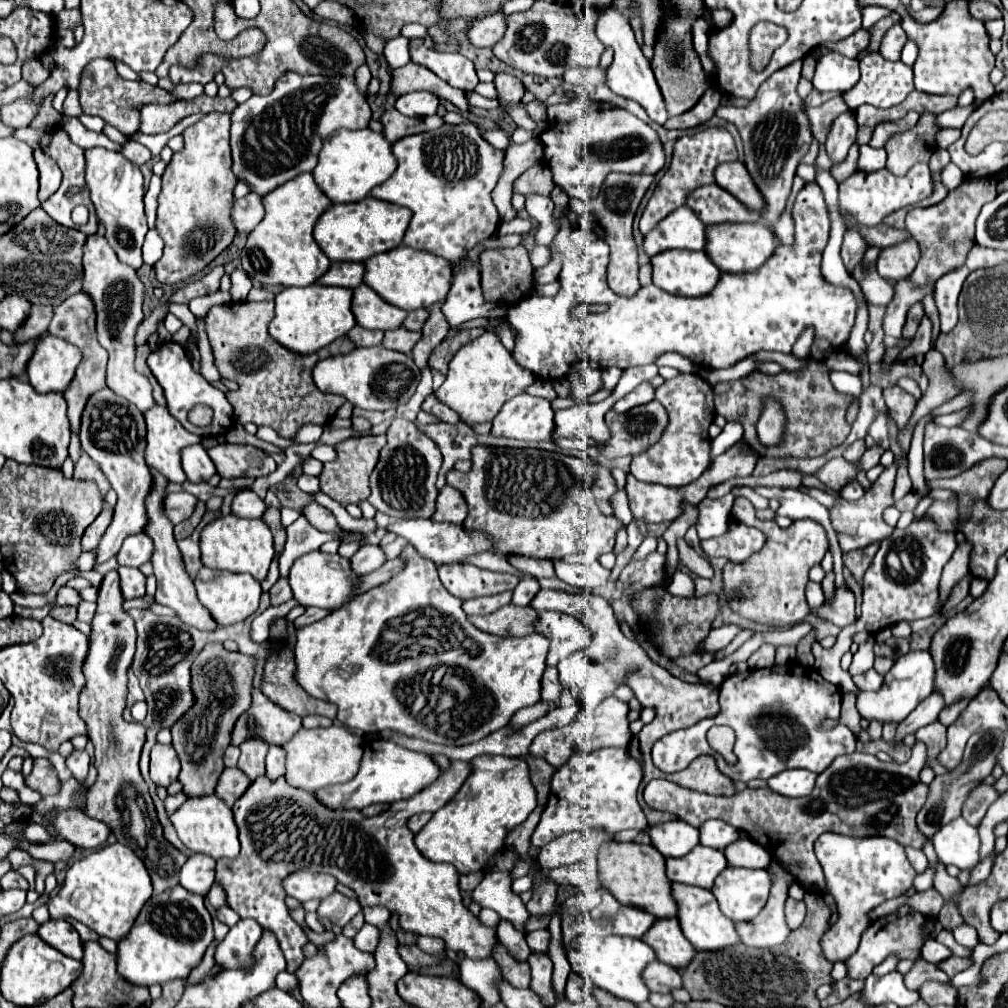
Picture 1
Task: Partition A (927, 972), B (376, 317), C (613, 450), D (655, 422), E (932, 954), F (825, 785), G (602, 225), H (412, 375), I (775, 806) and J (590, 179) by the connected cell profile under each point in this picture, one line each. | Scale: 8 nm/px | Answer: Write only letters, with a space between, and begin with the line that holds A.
A
B
C D
E
F I
G
H
J

